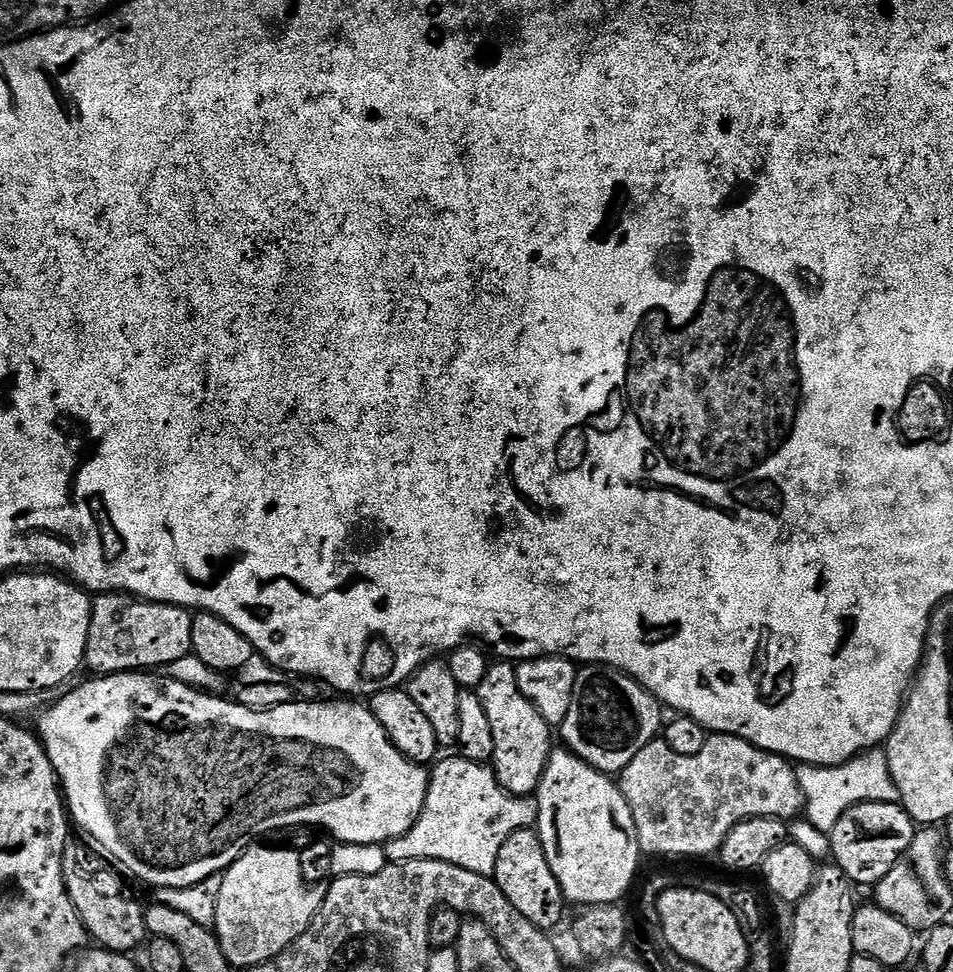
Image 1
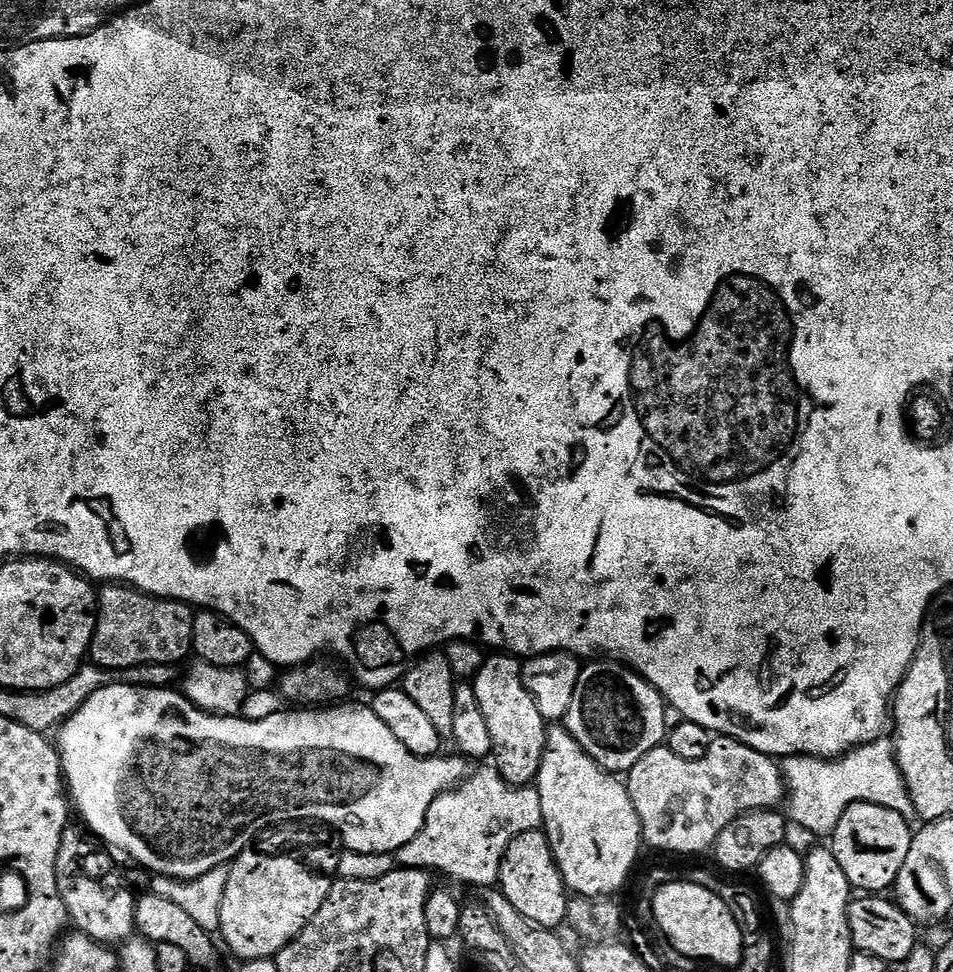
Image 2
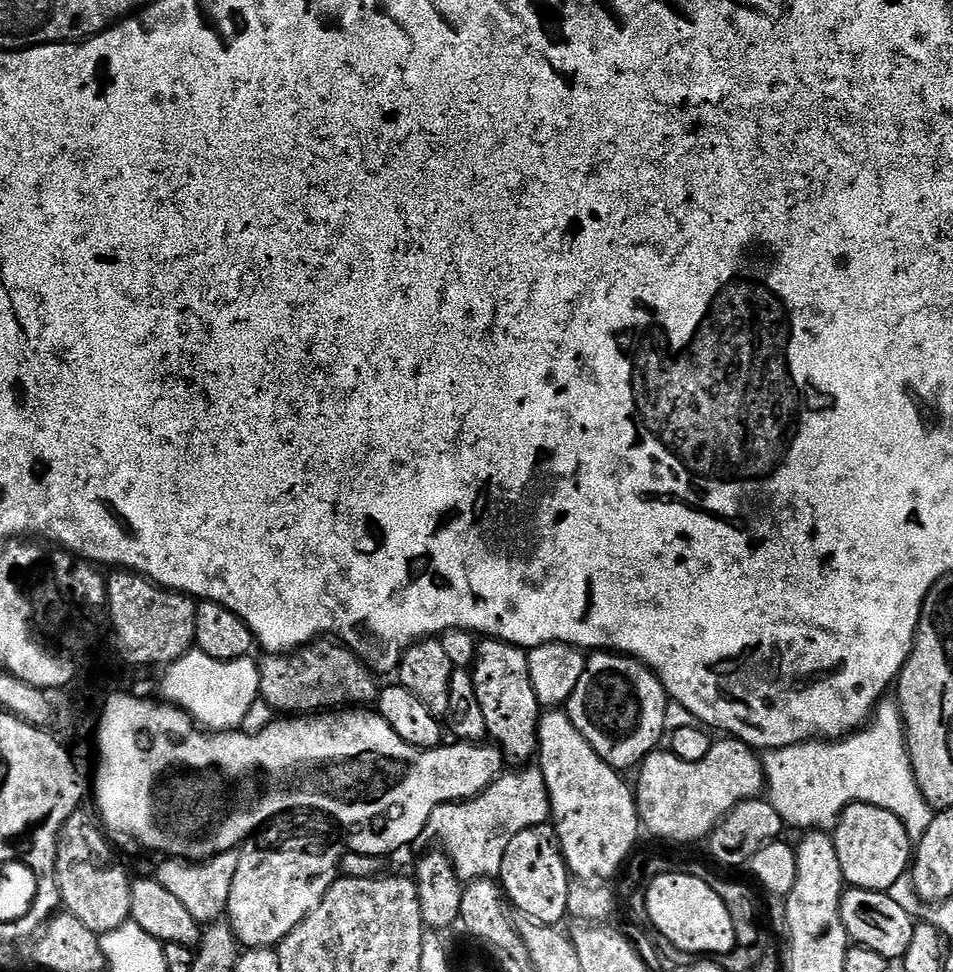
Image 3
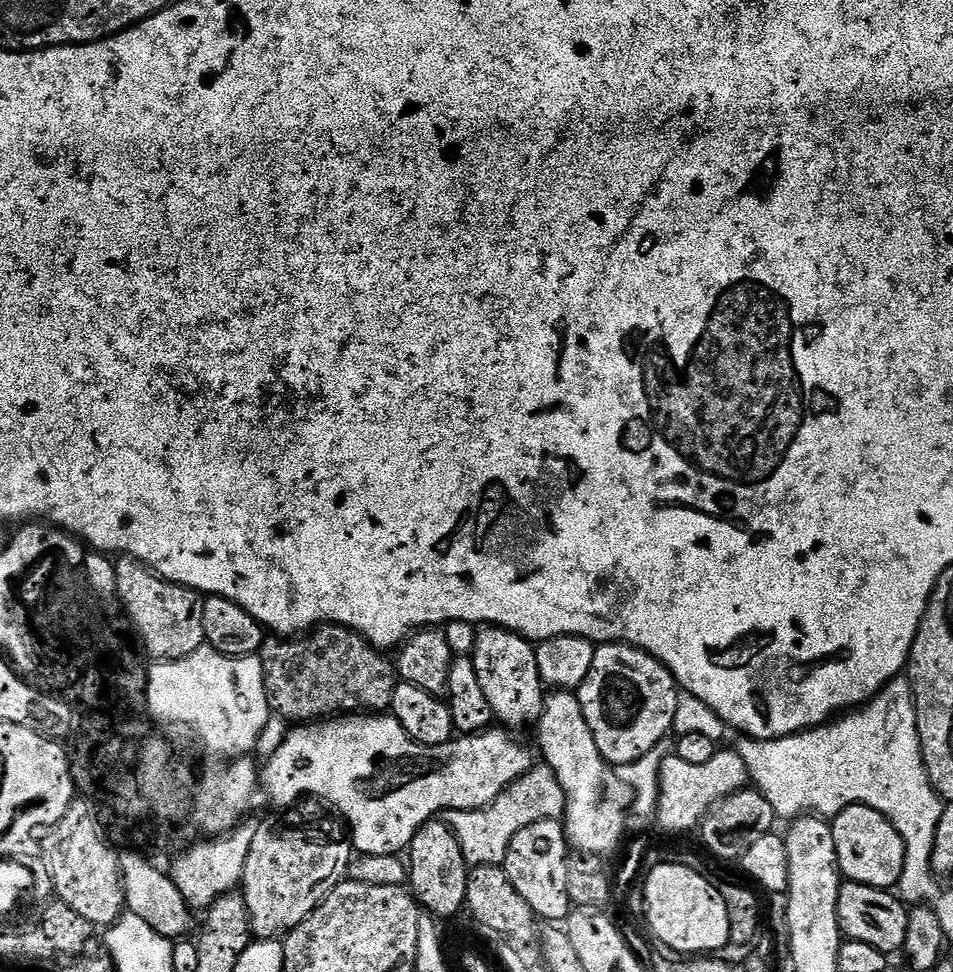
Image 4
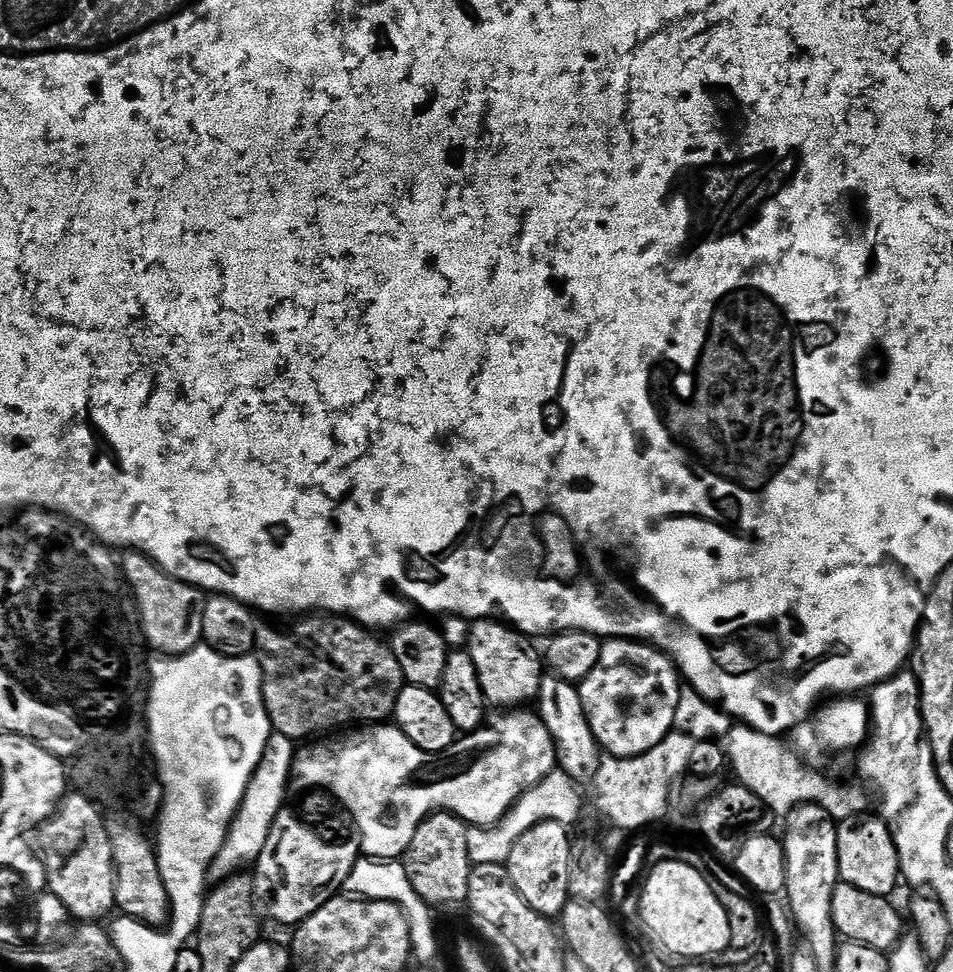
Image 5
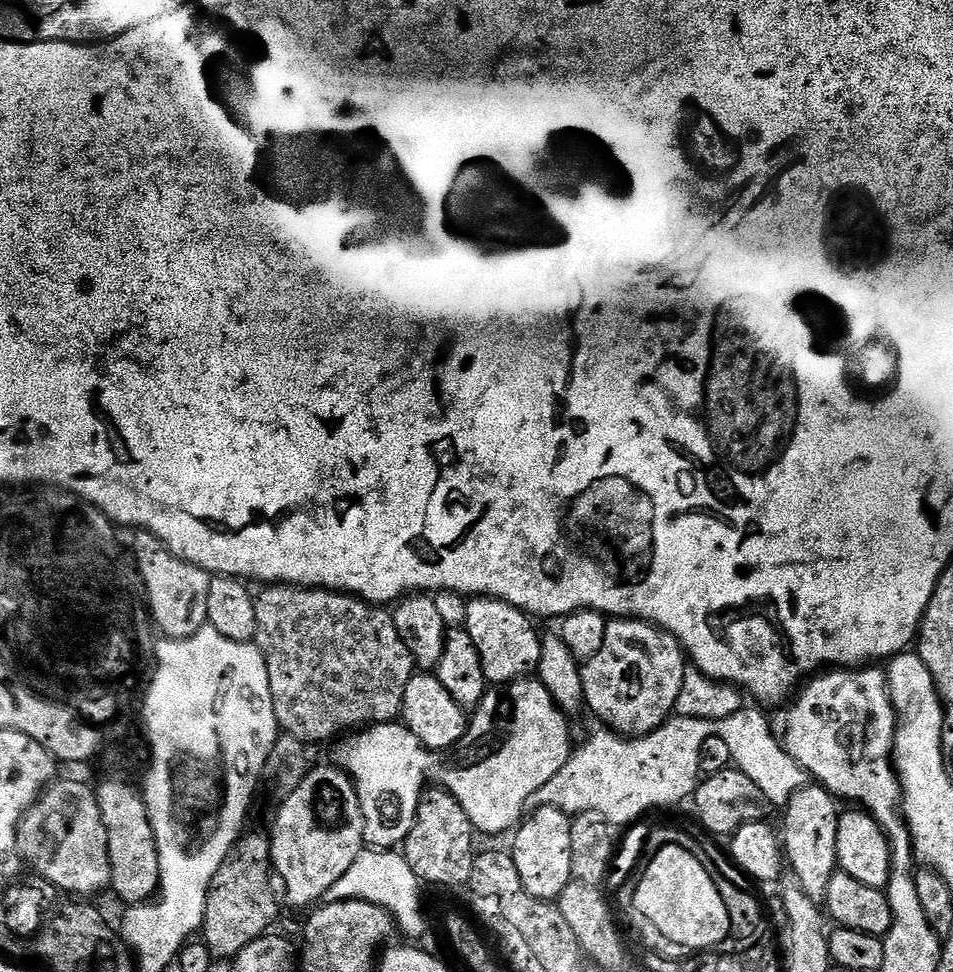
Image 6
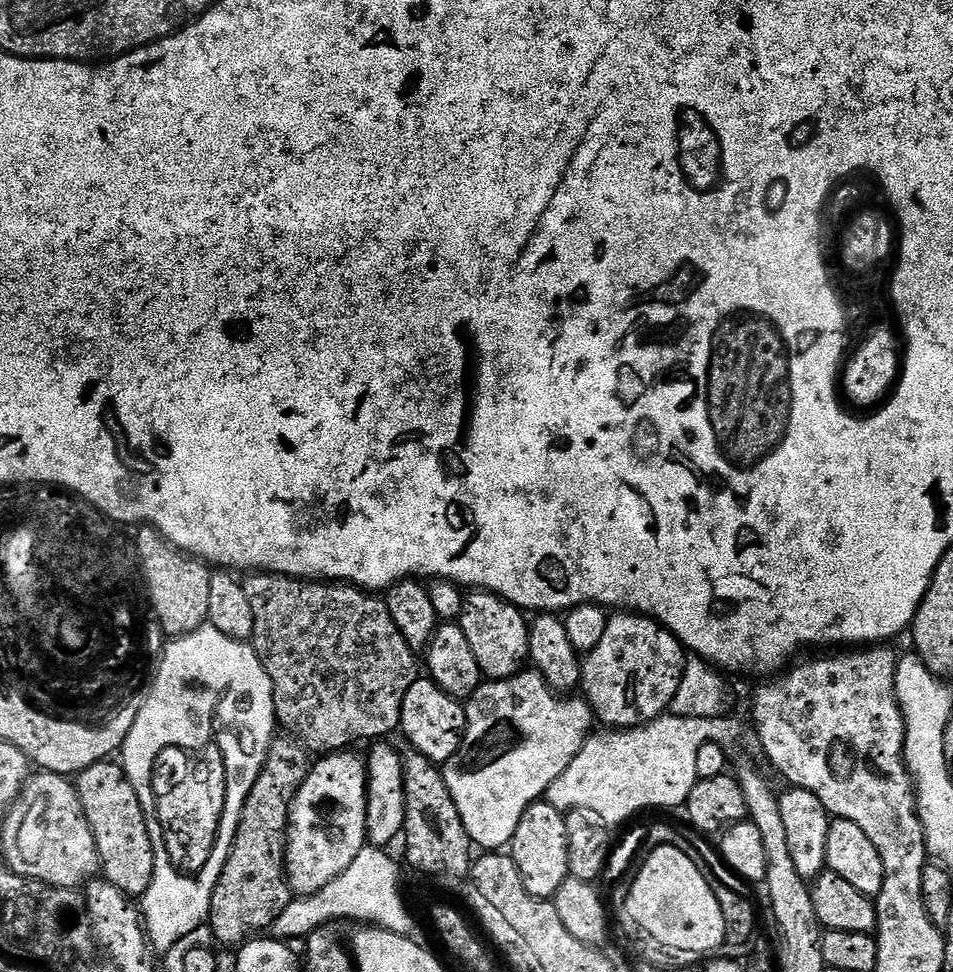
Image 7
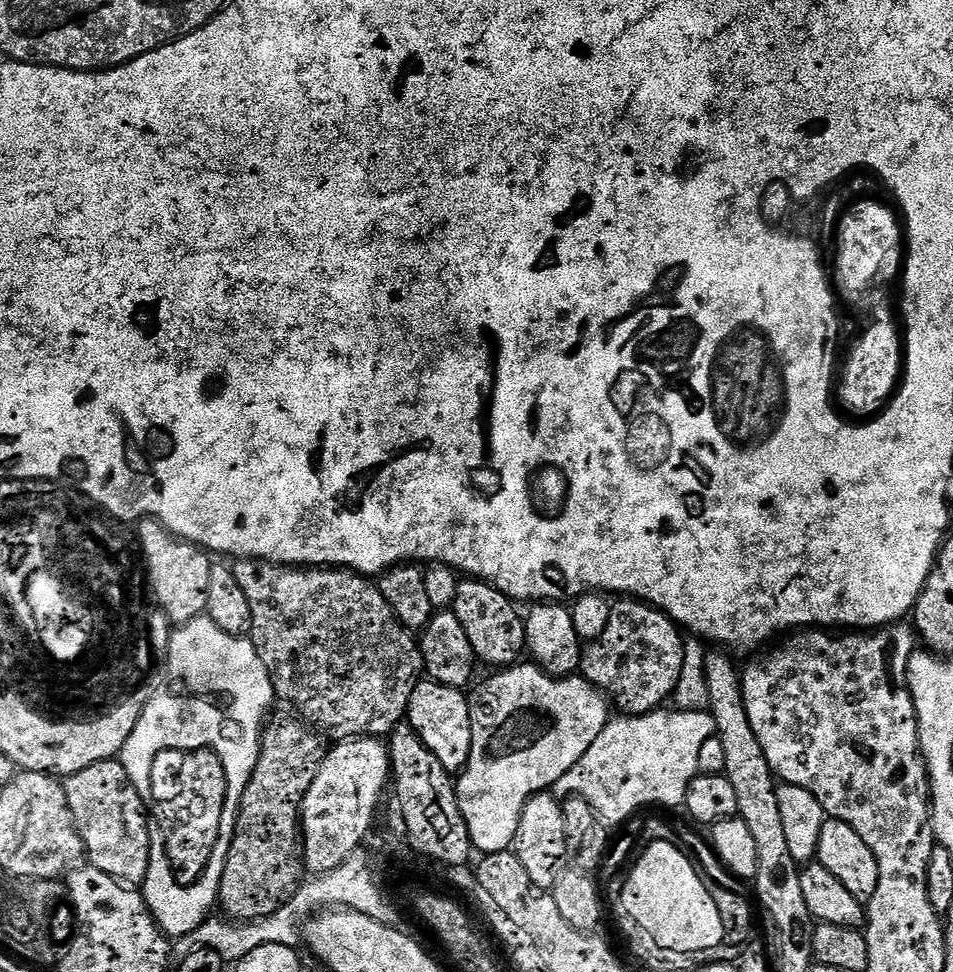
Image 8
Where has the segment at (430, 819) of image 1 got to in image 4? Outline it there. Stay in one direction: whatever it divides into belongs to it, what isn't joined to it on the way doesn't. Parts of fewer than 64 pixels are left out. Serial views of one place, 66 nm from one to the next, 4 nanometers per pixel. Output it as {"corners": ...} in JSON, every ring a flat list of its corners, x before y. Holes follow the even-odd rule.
{"corners":[[540,762,528,771,528,775,521,776,502,794,498,794,492,804,465,812,449,811,446,822,458,838,458,846,462,846,468,865,481,868,487,864,503,865,506,850,510,842,514,842,514,834,518,834,518,830,526,830,526,826,535,820,545,819,548,813,556,818,563,817,564,791,560,789,554,770],[551,808,552,812,548,812]]}

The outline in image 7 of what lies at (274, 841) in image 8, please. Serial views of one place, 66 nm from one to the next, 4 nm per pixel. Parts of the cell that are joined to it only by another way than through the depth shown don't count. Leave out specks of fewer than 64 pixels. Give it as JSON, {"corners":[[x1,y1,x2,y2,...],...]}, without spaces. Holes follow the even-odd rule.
{"corners":[[295,738,273,739,272,749,264,762,264,768,256,774,256,781,240,810,240,825,232,835,230,854,224,859,222,874,214,886,214,894,208,901,207,923,217,943,243,945,253,939,263,928,271,929,276,919,294,899,291,885,288,884,284,866,284,841,288,830,288,811,292,799,298,794,302,782,308,777,310,756,303,744]]}

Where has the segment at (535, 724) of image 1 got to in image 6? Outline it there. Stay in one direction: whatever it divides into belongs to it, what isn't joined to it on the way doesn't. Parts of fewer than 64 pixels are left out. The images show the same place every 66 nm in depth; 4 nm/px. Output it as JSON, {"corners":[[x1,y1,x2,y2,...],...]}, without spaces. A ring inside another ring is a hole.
{"corners":[[472,598,467,605,463,631,470,634,470,642,474,642,474,650,478,650,485,681,492,686,507,686,531,677,540,666,542,643,542,636,532,625,535,623,504,600]]}

